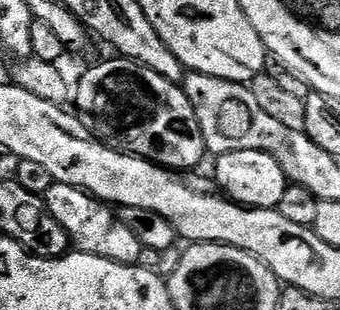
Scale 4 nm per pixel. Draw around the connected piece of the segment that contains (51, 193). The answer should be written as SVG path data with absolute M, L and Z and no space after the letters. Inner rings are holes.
M53 182L50 188L42 196L50 216L62 224L62 228L68 234L68 241L81 254L93 254L102 256L106 260L121 262L127 266L139 263L140 254L145 253L143 244L122 224L119 213L109 203L101 198L95 198L93 194L87 194L76 186Z

